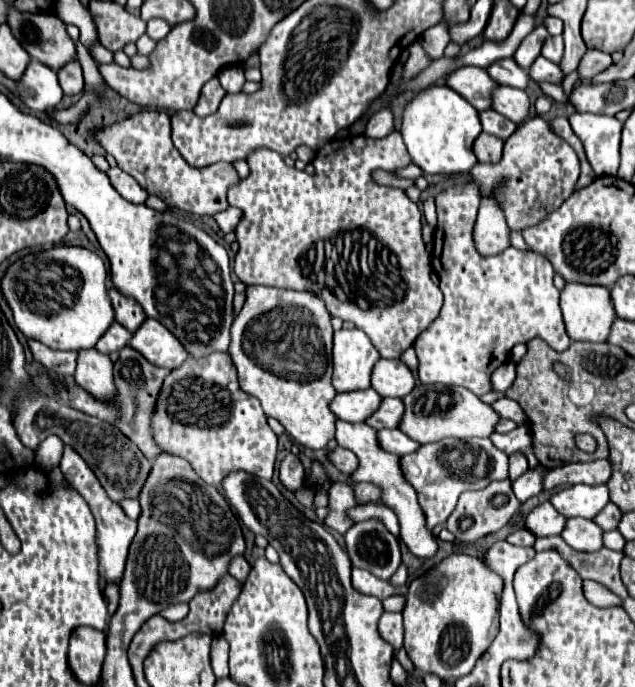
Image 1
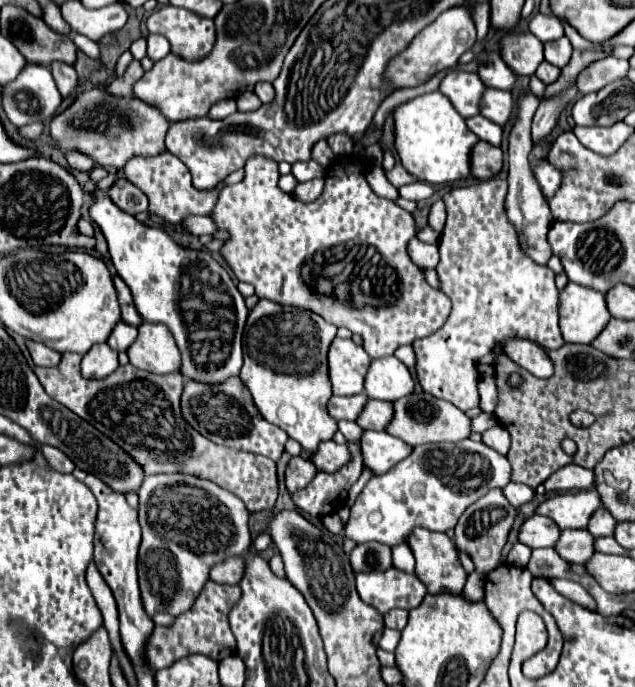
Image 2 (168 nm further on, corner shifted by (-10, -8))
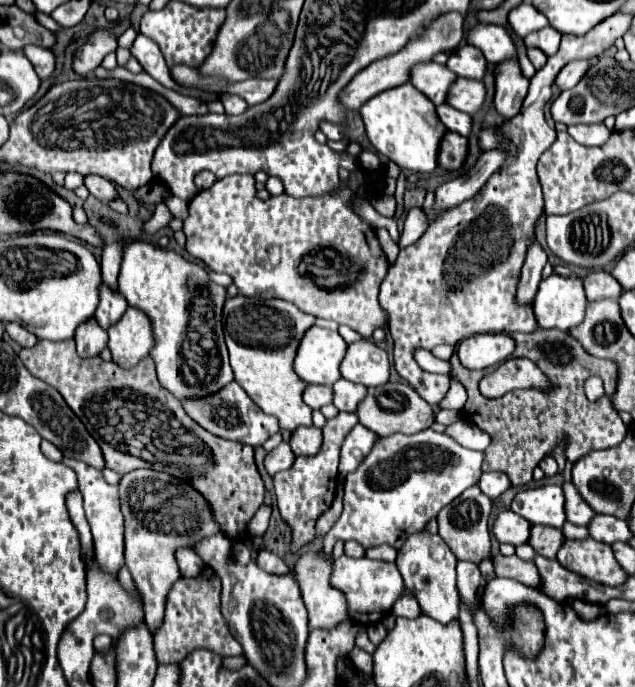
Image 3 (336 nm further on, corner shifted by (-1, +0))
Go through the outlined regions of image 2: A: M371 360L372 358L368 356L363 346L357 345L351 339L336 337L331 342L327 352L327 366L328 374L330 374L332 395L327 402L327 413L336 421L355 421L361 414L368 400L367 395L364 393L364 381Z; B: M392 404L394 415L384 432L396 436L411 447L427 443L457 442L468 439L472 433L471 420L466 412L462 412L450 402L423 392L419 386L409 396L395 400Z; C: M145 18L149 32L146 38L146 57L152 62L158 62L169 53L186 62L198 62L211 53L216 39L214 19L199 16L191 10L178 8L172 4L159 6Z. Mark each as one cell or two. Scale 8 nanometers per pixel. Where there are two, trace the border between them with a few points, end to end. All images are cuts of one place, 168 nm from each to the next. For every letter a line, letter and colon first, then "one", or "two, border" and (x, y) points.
A: two, border (363, 393), (347, 395), (332, 395)
B: one
C: two, border (149, 33), (162, 35), (168, 42), (171, 52)

